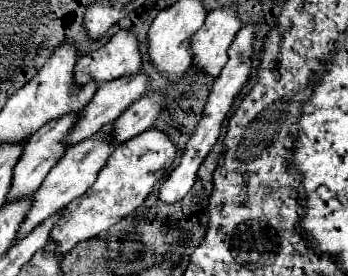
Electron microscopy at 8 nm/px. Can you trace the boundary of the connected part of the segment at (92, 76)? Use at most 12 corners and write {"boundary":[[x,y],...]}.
{"boundary":[[119,30],[103,48],[77,60],[77,86],[137,74],[135,34]]}

